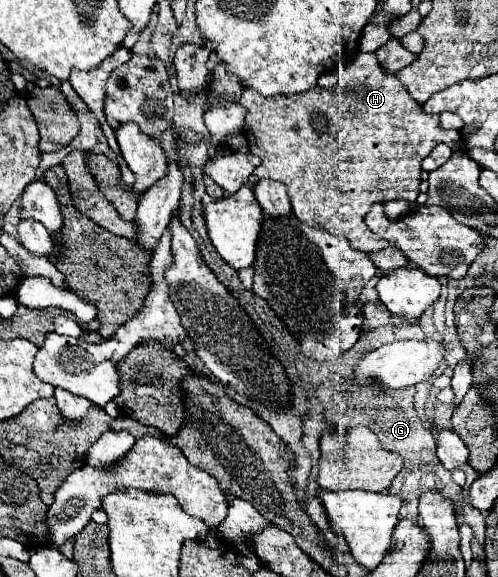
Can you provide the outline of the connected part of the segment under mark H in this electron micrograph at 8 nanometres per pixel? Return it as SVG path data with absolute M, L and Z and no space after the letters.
M358 54L354 62L350 62L344 70L340 70L338 74L338 86L334 90L324 90L324 88L312 88L310 92L304 92L304 94L298 94L298 96L274 96L274 98L264 98L260 96L258 92L254 92L252 88L246 88L244 94L240 96L240 104L244 108L248 108L248 114L246 114L246 124L248 124L248 130L246 130L246 138L250 142L250 152L260 156L262 158L262 164L254 170L258 174L258 178L270 178L270 180L278 180L282 184L286 184L288 188L288 196L290 196L290 202L292 202L292 210L296 214L296 218L300 222L306 222L306 224L320 224L322 228L326 228L330 234L342 234L348 238L348 242L356 248L356 250L362 250L362 252L372 252L372 250L382 250L382 248L388 248L390 244L384 242L382 238L378 238L376 234L372 234L368 230L368 226L364 224L364 216L366 212L370 210L372 204L376 202L390 202L390 200L398 200L398 198L404 198L408 202L414 202L416 196L418 196L418 184L420 184L420 164L422 160L430 154L430 150L436 146L436 144L444 143L452 149L453 152L461 150L460 147L460 132L458 130L444 130L440 126L440 120L438 120L438 114L426 114L422 112L422 108L416 104L416 100L408 94L408 90L398 82L398 78L394 74L386 74L378 60L376 60L376 54Z

